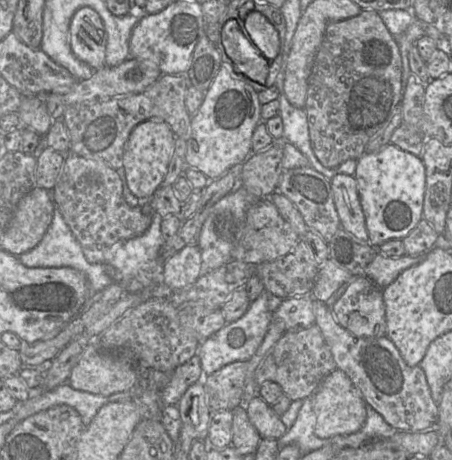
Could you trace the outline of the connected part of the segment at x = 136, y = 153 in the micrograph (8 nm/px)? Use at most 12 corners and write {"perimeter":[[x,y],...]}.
{"perimeter":[[159,118],[125,144],[130,191],[150,198],[162,185],[176,136]]}

